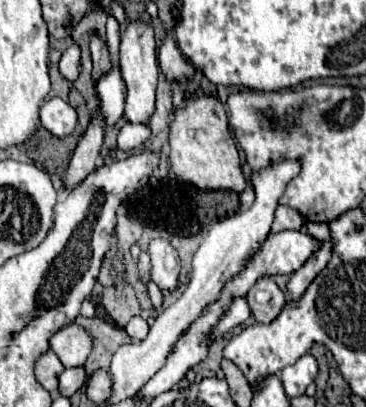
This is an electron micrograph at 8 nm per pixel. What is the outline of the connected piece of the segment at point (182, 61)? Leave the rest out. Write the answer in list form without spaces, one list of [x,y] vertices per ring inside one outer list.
[[[170,30],[166,34],[166,40],[162,42],[160,50],[158,50],[158,60],[160,60],[160,68],[166,74],[168,80],[176,80],[176,82],[184,82],[188,78],[192,78],[194,68],[192,64],[182,56],[174,32]]]

